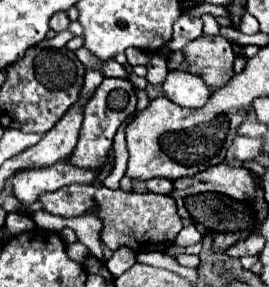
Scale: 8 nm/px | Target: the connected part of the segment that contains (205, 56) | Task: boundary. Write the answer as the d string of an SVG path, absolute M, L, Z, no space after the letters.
M201 35L183 47L185 63L191 73L199 73L209 89L219 89L231 77L233 71L233 45L221 35Z

